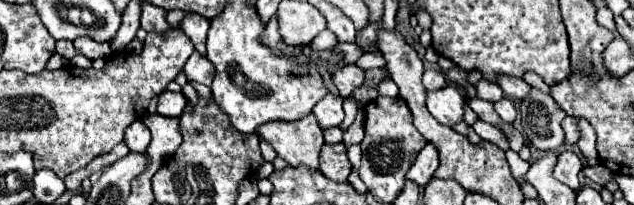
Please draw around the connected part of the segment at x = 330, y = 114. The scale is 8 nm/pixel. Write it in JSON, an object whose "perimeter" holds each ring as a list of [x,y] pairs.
{"perimeter":[[[328,93],[324,99],[320,99],[314,107],[314,115],[320,123],[322,129],[326,127],[336,127],[342,123],[344,119],[344,111],[342,111],[342,103],[344,99],[342,97],[334,97],[332,93]]]}

